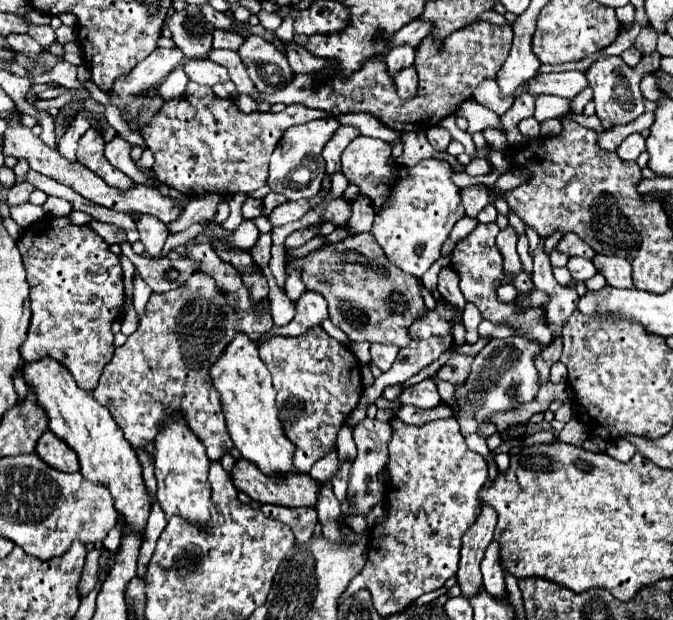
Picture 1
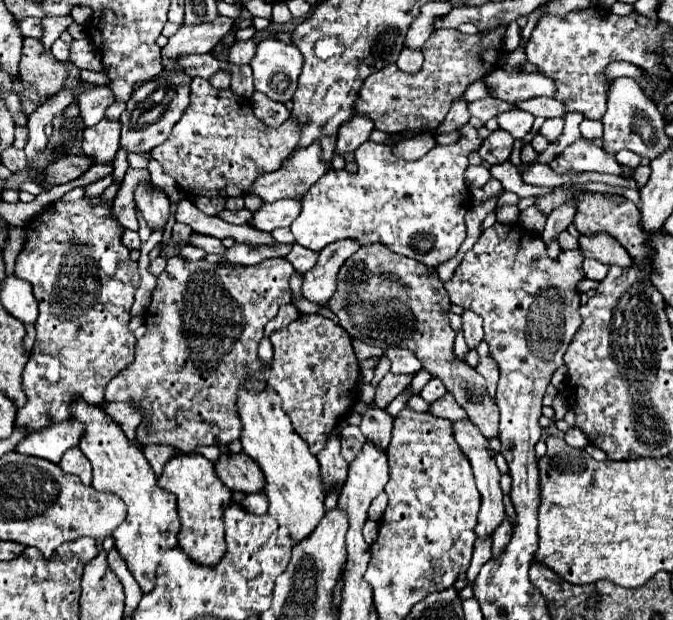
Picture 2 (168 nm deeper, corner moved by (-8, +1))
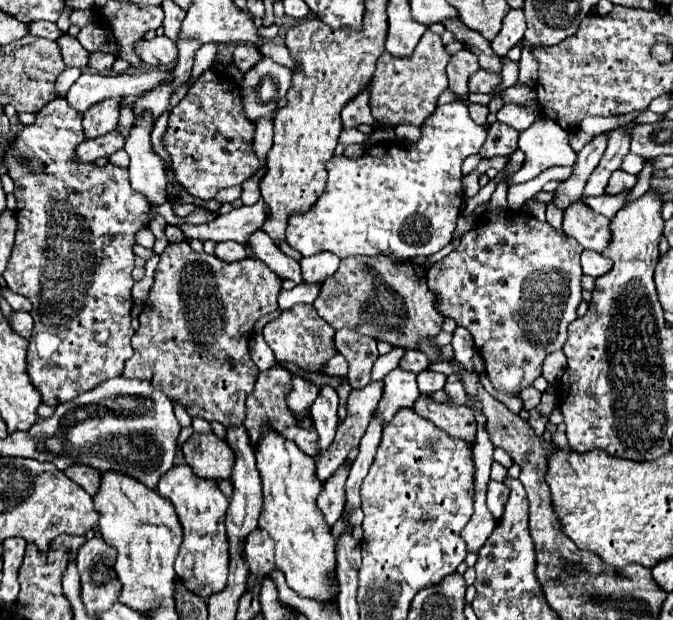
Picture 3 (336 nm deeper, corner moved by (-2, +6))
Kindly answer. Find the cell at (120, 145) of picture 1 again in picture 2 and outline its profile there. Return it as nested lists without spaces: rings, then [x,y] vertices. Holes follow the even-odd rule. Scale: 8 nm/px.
[[[172,70],[136,88],[132,98],[128,100],[128,108],[120,116],[122,122],[120,146],[126,148],[128,152],[150,152],[154,146],[162,144],[168,138],[172,126],[182,118],[184,110],[190,104],[190,82],[192,78],[188,74]]]

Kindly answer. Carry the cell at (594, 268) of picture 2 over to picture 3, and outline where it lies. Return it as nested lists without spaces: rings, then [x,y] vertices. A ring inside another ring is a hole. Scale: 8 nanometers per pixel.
[[[582,251],[582,271],[584,275],[590,275],[590,277],[600,277],[604,275],[606,271],[610,271],[612,263],[608,259],[604,259],[600,253],[596,251]]]

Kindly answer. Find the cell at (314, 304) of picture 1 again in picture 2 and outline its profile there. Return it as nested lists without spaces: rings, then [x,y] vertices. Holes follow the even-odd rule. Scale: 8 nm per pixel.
[[[338,240],[338,244],[328,244],[320,252],[316,266],[304,274],[302,294],[314,304],[326,304],[326,300],[336,292],[336,276],[344,260],[348,260],[360,246],[352,240]]]

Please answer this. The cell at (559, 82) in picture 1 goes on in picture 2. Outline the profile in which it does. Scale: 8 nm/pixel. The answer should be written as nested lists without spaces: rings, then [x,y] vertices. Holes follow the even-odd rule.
[[[494,68],[484,76],[484,84],[490,90],[492,98],[504,102],[518,102],[530,100],[538,96],[554,96],[556,82],[548,80],[542,74],[522,74],[522,72],[504,72],[502,68]]]

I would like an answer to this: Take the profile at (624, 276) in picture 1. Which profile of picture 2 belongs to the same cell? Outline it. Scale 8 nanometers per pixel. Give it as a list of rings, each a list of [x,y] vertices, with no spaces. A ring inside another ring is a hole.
[[[596,232],[594,236],[580,236],[578,244],[586,258],[596,258],[608,266],[612,264],[622,266],[622,268],[630,266],[628,252],[608,232]]]

